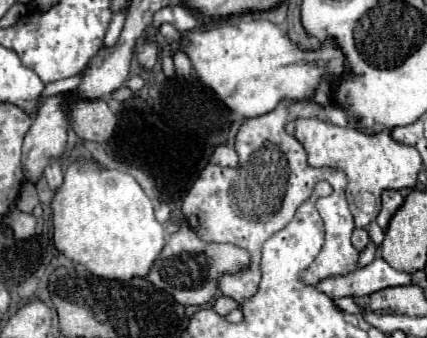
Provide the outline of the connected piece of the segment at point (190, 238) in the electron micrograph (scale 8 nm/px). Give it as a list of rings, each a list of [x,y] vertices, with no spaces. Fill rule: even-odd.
[[[183,223],[165,243],[161,255],[157,257],[155,265],[147,273],[145,279],[153,283],[157,289],[167,291],[175,297],[181,305],[197,305],[205,307],[215,299],[217,283],[221,275],[235,275],[249,267],[251,255],[243,247],[233,243],[205,243],[197,231],[193,231],[187,223]]]

